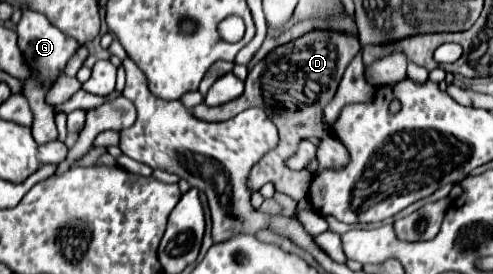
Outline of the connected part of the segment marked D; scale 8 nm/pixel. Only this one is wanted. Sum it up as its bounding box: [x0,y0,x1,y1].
[192,29,390,201]

